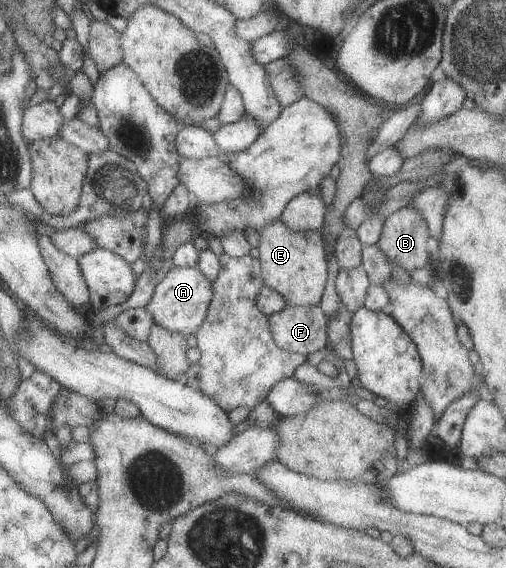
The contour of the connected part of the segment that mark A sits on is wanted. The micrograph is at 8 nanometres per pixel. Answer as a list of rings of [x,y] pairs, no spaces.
[[[172,265],[164,275],[160,276],[144,309],[156,325],[166,331],[181,333],[187,337],[190,333],[195,333],[207,314],[207,307],[213,294],[211,283],[197,268],[179,268]]]

